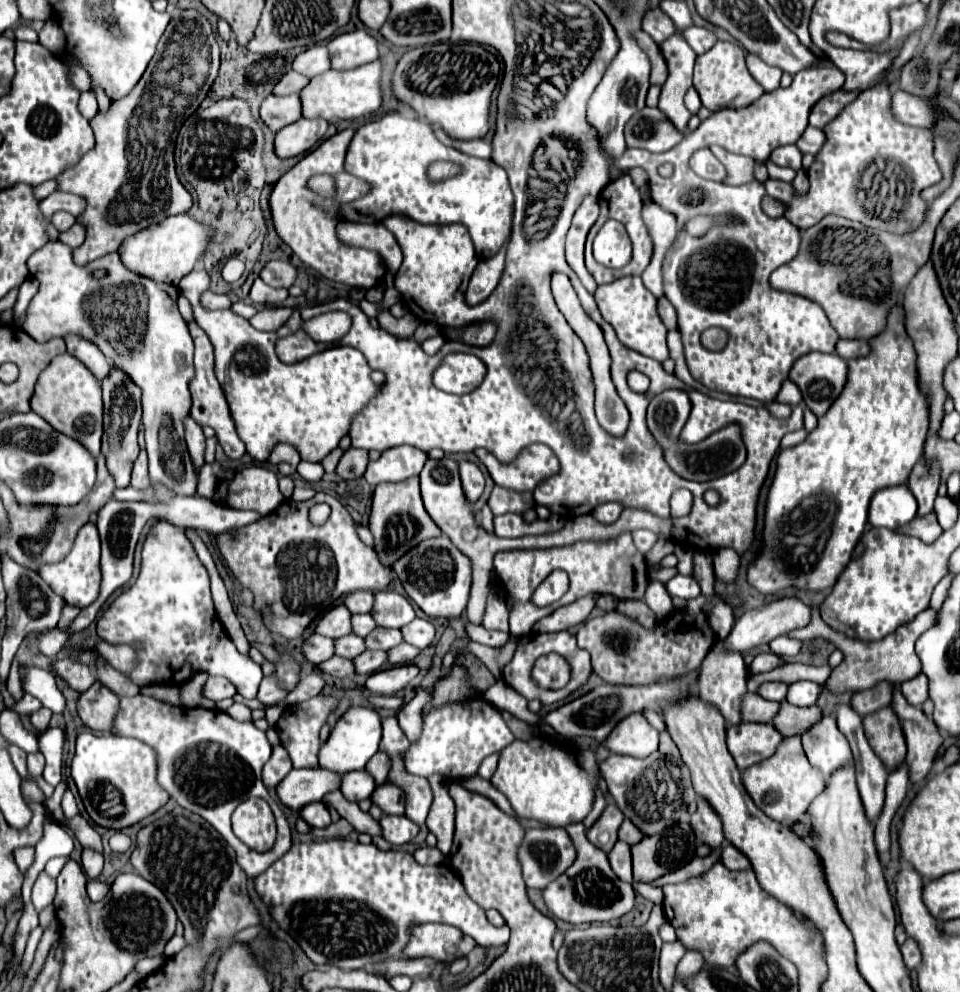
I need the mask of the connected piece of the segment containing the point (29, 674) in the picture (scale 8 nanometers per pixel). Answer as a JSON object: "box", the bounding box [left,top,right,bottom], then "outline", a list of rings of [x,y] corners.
{"box":[20,666,66,714],"outline":[[[28,666],[20,670],[20,676],[24,678],[24,692],[36,696],[38,700],[42,700],[42,704],[46,708],[50,708],[56,714],[64,712],[66,706],[66,698],[62,696],[62,692],[56,686],[56,680],[50,672],[38,668],[38,666]]]}

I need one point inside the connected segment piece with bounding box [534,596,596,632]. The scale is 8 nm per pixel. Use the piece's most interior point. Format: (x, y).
(567, 616)

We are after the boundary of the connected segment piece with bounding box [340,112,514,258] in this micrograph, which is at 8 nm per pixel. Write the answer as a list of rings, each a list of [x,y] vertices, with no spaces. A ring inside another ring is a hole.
[[[398,112],[360,126],[350,142],[344,160],[346,172],[368,180],[372,192],[360,200],[340,206],[340,218],[348,222],[380,222],[390,214],[406,214],[422,224],[462,222],[468,226],[478,258],[490,258],[506,244],[512,228],[514,196],[506,172],[492,160],[462,154],[456,148],[440,144],[432,126],[424,120],[410,120]],[[434,160],[452,160],[462,164],[462,173],[441,182],[428,182],[426,168]]]

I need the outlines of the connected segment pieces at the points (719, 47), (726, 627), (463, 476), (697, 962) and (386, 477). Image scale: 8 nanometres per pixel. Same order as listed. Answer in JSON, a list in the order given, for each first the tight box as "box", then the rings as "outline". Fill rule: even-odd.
[{"box":[694,40,764,112],"outline":[[[720,40],[718,44],[714,44],[714,48],[710,48],[710,52],[704,52],[696,58],[694,88],[698,90],[702,104],[712,112],[722,110],[722,108],[748,106],[764,94],[762,86],[746,70],[742,46],[732,44],[732,42],[720,42]]]},{"box":[710,604,734,640],"outline":[[[714,604],[714,612],[710,612],[710,626],[714,628],[716,636],[720,640],[724,640],[732,626],[734,626],[734,616],[732,616],[732,608],[726,604]]]},{"box":[460,462,484,504],"outline":[[[460,462],[460,480],[468,504],[474,504],[484,492],[484,474],[474,462]]]},{"box":[678,950,704,976],"outline":[[[686,950],[684,958],[682,958],[680,964],[678,964],[678,972],[682,972],[684,976],[686,976],[686,972],[694,974],[694,972],[698,972],[702,966],[704,966],[704,956],[702,956],[698,950]]]},{"box":[364,446,428,484],"outline":[[[398,446],[382,452],[378,460],[372,462],[364,474],[366,481],[384,481],[379,484],[402,482],[410,476],[418,476],[428,456],[414,446]]]}]

